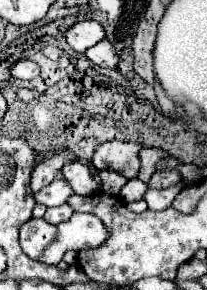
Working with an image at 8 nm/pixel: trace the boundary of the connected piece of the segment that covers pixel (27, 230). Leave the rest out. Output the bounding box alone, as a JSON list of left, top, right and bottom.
[20,219,56,259]

